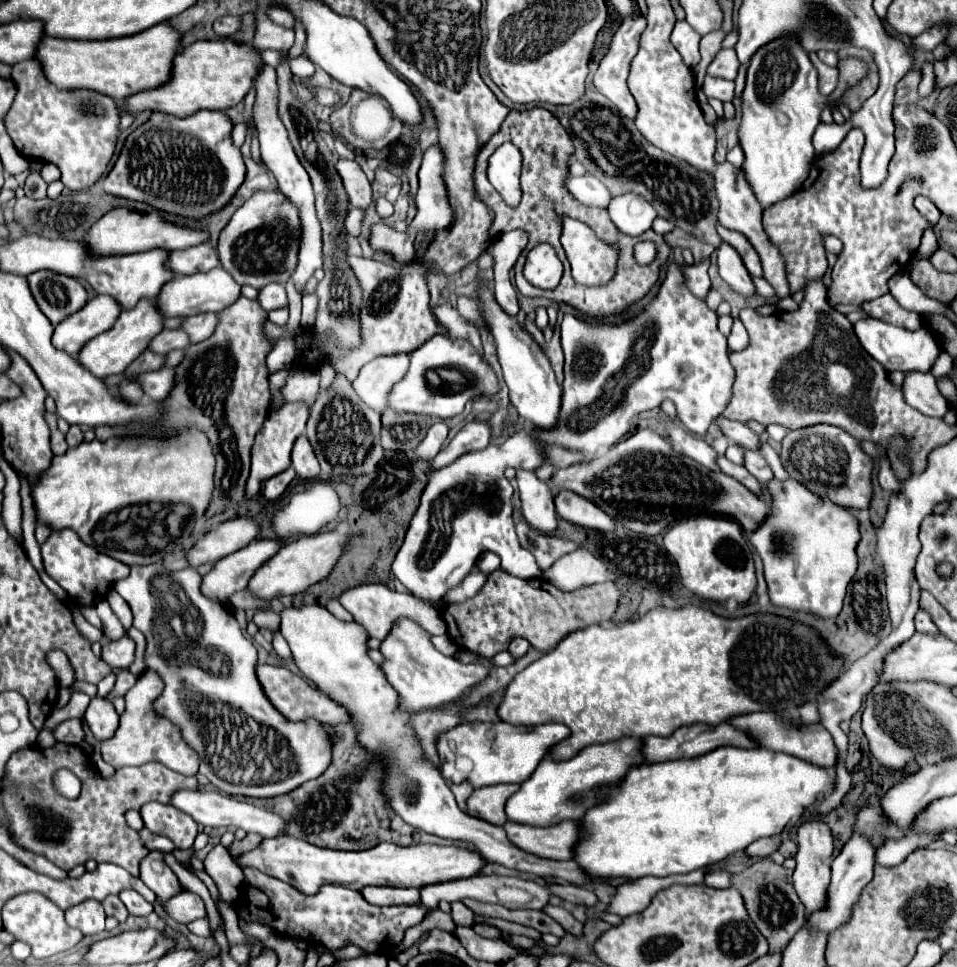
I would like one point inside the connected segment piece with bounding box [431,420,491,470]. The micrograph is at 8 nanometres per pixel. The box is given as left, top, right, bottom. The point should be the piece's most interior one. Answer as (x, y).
(474, 436)

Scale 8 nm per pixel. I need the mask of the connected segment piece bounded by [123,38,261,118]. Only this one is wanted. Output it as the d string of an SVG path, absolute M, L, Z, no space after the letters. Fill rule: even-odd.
M229 38L219 40L199 40L183 48L171 68L171 78L165 86L151 88L127 96L123 106L129 114L139 114L145 110L165 112L177 118L195 114L197 110L227 110L235 106L253 86L253 78L261 66L259 52L247 44L237 44Z

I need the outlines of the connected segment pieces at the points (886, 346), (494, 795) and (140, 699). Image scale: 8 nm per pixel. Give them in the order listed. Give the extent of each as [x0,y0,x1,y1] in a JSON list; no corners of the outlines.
[[853,318,941,372],[467,784,517,826],[99,672,199,776]]

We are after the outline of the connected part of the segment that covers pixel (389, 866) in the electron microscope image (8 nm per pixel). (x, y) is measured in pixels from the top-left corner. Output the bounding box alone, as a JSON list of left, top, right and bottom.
[233,834,485,894]

